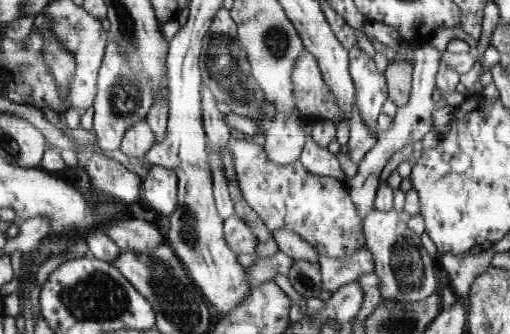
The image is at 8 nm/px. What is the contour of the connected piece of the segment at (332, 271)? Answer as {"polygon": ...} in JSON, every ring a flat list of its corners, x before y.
{"polygon":[[367,247,345,258,320,254,318,263,322,274,322,289,325,293,328,291,334,293,344,284,358,280,358,276,374,272,375,268,372,252]]}

